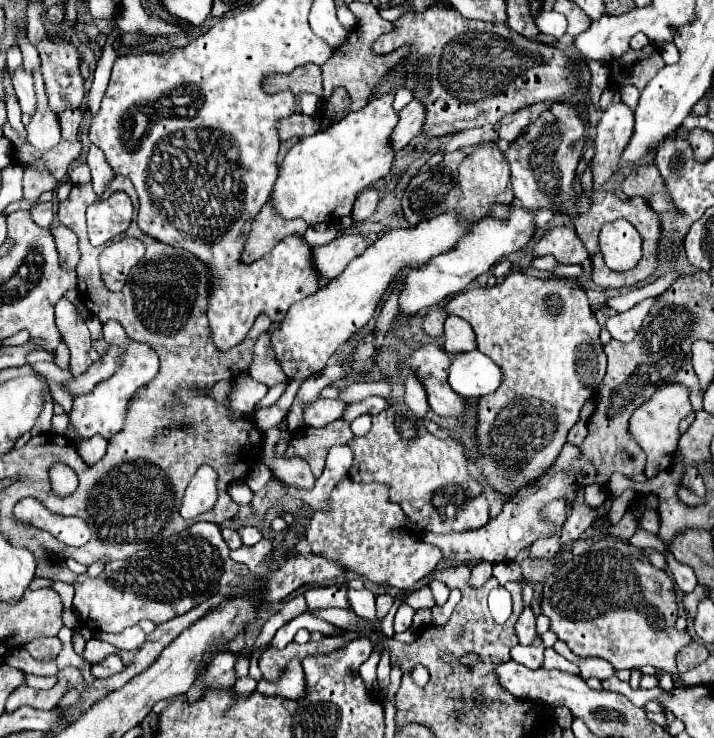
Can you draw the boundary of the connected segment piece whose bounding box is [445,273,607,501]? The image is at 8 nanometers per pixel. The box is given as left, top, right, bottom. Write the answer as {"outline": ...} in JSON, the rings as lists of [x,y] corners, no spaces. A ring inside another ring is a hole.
{"outline":[[[511,273],[507,279],[503,279],[501,283],[493,285],[491,289],[469,289],[465,293],[459,293],[459,295],[455,295],[445,305],[445,309],[447,309],[449,315],[459,315],[467,323],[471,323],[471,327],[473,327],[473,331],[477,335],[477,349],[481,353],[485,353],[487,357],[491,357],[501,367],[501,371],[503,371],[503,381],[501,381],[499,389],[495,393],[491,393],[491,395],[485,395],[485,397],[479,397],[477,399],[477,425],[475,425],[477,455],[475,455],[475,465],[483,471],[483,475],[487,477],[487,481],[493,487],[493,491],[499,493],[499,495],[503,495],[505,501],[509,501],[509,499],[513,499],[519,493],[519,489],[537,483],[553,467],[553,463],[557,461],[563,445],[567,443],[569,429],[579,421],[581,407],[585,405],[587,399],[591,399],[595,395],[597,385],[603,381],[605,371],[607,371],[607,355],[605,355],[603,345],[599,341],[599,329],[601,327],[599,327],[595,315],[591,313],[587,295],[585,295],[585,291],[581,289],[579,283],[571,283],[567,279],[553,279],[551,283],[545,283],[545,279],[537,279],[537,277],[531,277],[531,275],[525,275],[525,273]]]}

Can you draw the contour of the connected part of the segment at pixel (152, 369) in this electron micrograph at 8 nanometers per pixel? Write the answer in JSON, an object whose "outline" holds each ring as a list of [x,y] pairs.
{"outline":[[[110,320],[104,324],[103,336],[109,346],[118,346],[125,350],[125,359],[123,359],[121,369],[111,379],[99,383],[93,391],[89,391],[73,401],[73,411],[69,415],[69,421],[81,439],[93,437],[93,435],[103,435],[105,439],[109,439],[115,433],[119,433],[125,425],[125,417],[127,417],[133,395],[137,393],[137,389],[141,389],[149,381],[153,381],[155,375],[159,373],[159,357],[155,350],[148,345],[132,340],[119,322]]]}

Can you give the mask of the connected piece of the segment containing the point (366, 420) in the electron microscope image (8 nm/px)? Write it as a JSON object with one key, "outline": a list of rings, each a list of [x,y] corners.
{"outline":[[[361,415],[361,417],[357,417],[357,419],[351,423],[351,431],[353,431],[357,437],[367,435],[369,429],[371,429],[371,415]]]}

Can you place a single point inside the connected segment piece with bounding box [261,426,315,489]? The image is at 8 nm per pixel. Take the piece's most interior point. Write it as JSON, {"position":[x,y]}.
{"position":[291,470]}

